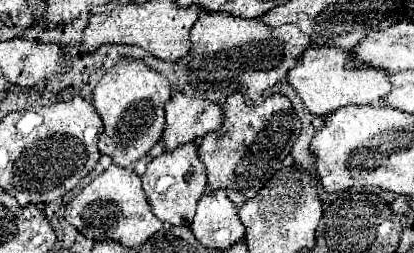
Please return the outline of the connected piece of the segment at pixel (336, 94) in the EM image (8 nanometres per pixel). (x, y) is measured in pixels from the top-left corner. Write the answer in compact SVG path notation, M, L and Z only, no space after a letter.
M313 45L305 49L297 65L289 69L287 83L297 91L309 113L325 117L345 105L379 105L381 97L385 97L385 93L389 91L389 83L385 81L387 73L377 73L377 69L347 71L345 57L349 57L349 53L343 49Z

